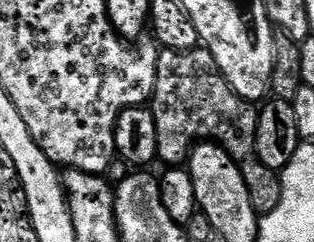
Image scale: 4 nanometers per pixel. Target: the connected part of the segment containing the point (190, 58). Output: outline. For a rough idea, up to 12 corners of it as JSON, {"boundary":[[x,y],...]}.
{"boundary":[[159,53],[159,160],[188,163],[219,144],[243,169],[260,217],[280,173],[255,155],[259,113],[213,54]]}

